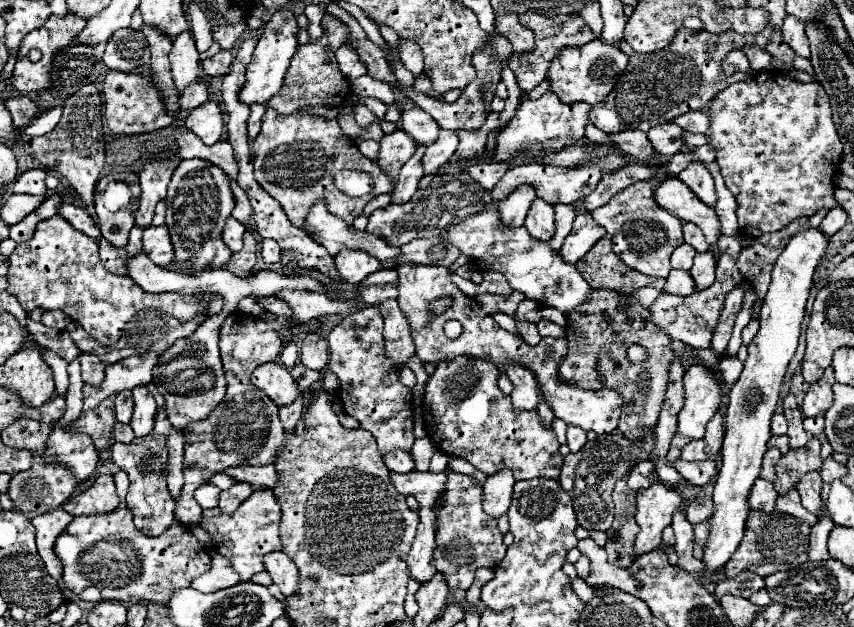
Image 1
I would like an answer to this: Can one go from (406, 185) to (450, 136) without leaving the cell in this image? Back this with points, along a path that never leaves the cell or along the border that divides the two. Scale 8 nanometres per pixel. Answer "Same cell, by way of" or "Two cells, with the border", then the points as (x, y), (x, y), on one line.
Two cells, with the border (425, 174), (423, 170), (423, 165), (421, 164), (421, 160), (423, 160), (423, 156), (426, 152), (427, 146)

